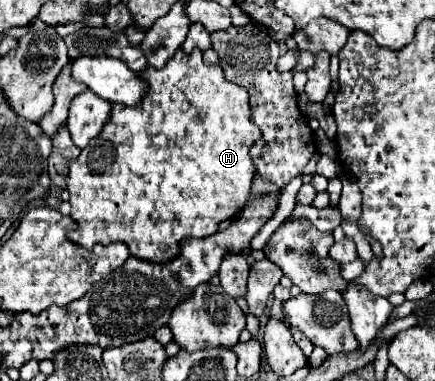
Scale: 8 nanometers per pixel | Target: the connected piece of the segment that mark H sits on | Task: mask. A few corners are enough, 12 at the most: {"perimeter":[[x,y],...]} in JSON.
{"perimeter":[[183,48],[69,166],[73,242],[169,262],[247,204],[247,90]]}

